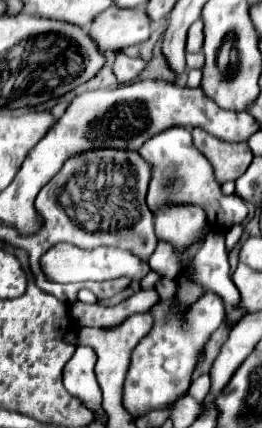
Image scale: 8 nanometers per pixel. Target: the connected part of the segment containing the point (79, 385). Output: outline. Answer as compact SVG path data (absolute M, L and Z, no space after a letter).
M78 346L74 356L64 368L64 386L70 394L80 398L90 410L100 412L100 386L94 376L94 366L96 366L96 352L90 346Z

